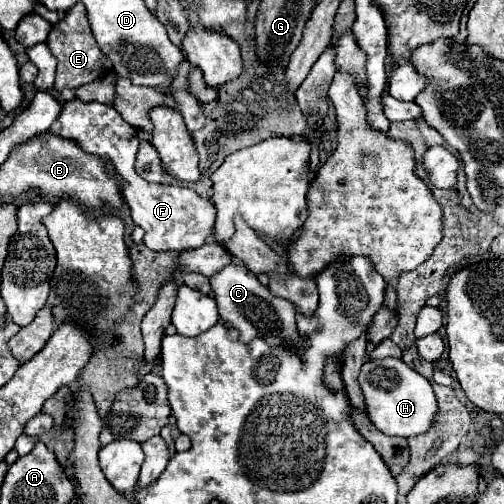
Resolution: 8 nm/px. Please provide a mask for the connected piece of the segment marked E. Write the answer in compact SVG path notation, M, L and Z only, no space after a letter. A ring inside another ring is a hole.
M75 5L65 19L61 19L57 25L53 25L49 39L47 39L47 47L51 49L51 53L57 59L57 77L55 77L55 85L53 91L61 93L63 89L75 89L81 87L85 83L103 79L111 73L111 61L103 55L103 51L99 49L91 29L89 29L89 21L85 17L85 7L83 5Z

